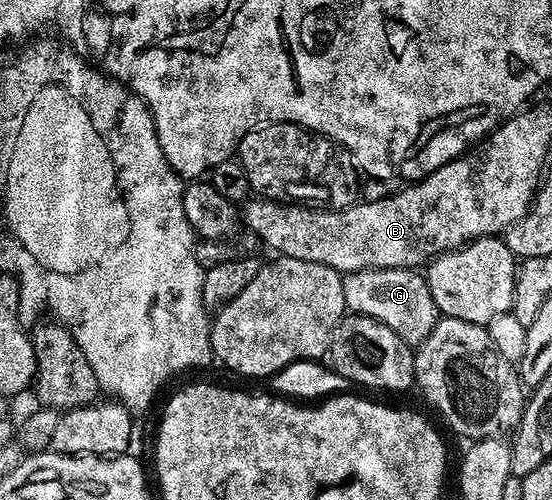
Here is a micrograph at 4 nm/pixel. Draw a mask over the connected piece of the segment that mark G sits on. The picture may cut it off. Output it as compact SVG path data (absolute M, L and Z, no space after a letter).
M362 269L342 274L345 303L352 314L383 321L405 344L422 345L441 316L433 295L429 295L427 278L414 269Z

